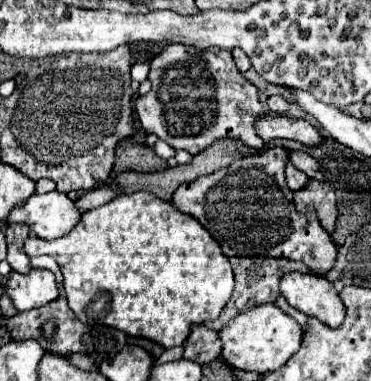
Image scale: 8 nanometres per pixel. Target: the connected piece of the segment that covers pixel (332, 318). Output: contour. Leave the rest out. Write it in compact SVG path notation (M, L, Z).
M291 271L281 279L281 293L291 307L309 317L317 317L329 327L343 323L345 305L327 277Z

